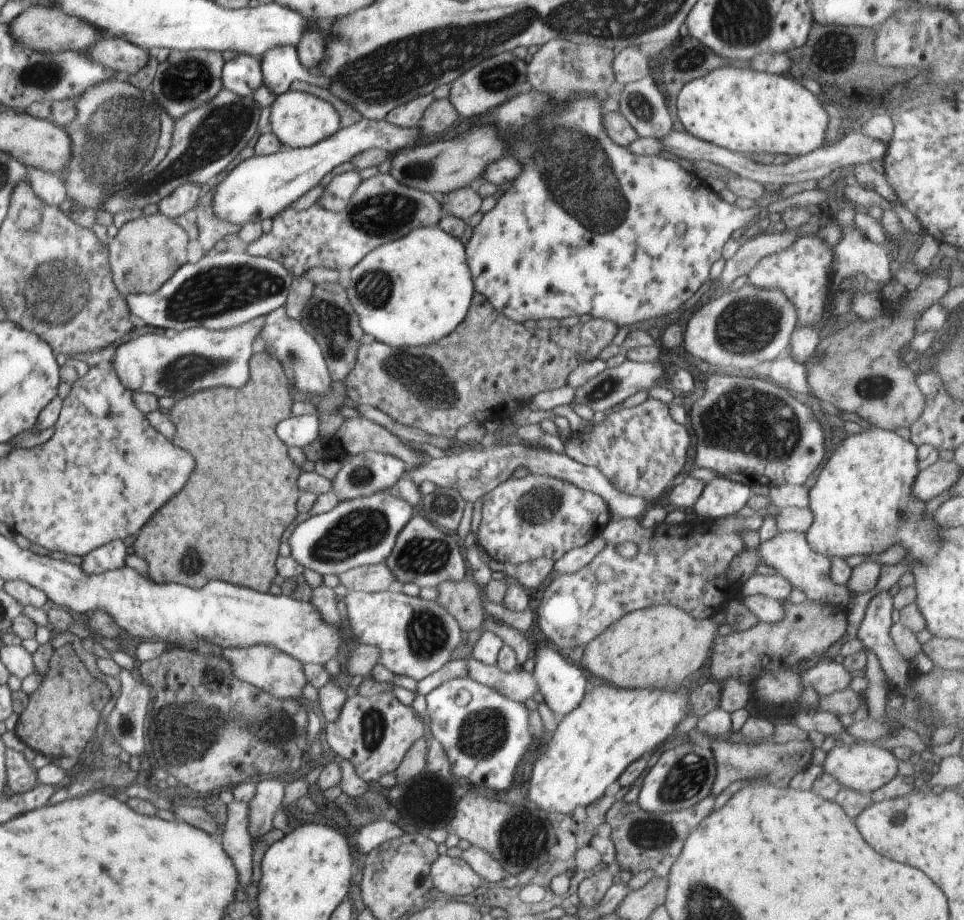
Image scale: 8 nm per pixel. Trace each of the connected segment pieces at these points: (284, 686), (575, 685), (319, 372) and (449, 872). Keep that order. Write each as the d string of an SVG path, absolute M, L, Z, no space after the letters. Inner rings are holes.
M255 645L248 649L223 649L221 656L229 663L232 675L236 679L260 688L276 699L298 705L297 698L302 696L302 689L307 684L302 662L263 645Z
M550 646L548 648L540 648L536 651L536 664L534 664L533 678L538 684L538 691L544 698L544 703L557 716L564 717L566 714L576 710L580 706L580 702L584 700L586 694L586 684L592 678L586 673L584 668L580 668L580 664L568 658L565 652L556 652Z
M280 306L280 308L272 310L270 314L266 314L261 337L266 342L264 350L282 364L287 378L294 379L294 388L298 392L310 394L310 396L328 396L330 394L332 380L328 374L321 347L308 332L304 331L298 321L287 316L285 306Z
M439 856L431 865L430 875L433 881L433 892L444 892L448 896L466 896L472 894L480 887L481 877L472 870L472 866L462 858L452 858L450 856Z

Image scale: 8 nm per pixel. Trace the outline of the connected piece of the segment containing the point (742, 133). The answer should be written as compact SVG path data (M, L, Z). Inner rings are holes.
M718 68L682 88L678 96L678 118L689 134L715 146L744 155L753 153L789 154L792 158L806 155L826 144L828 114L817 96L810 93L788 74L772 75L751 68Z

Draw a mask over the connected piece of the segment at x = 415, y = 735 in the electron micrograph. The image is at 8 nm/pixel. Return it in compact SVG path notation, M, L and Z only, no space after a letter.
M390 692L372 697L350 696L340 710L336 722L326 726L326 742L330 750L348 760L356 774L366 783L379 782L388 773L394 773L410 746L424 736L423 722L412 706L400 703Z

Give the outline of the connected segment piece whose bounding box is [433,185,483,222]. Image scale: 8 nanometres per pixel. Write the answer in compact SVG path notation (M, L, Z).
M469 185L449 194L437 193L433 196L440 202L440 206L446 214L454 214L454 216L468 222L476 212L481 210L481 204L483 203L476 185Z

